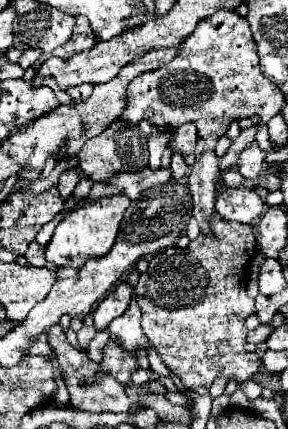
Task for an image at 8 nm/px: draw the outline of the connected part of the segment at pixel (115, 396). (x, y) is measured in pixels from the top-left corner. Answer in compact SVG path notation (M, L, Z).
M60 326L48 328L48 340L50 340L50 346L56 350L58 364L62 368L66 388L70 392L70 404L74 408L88 410L88 412L126 412L128 404L132 404L132 402L126 396L124 386L118 384L112 374L104 374L104 380L100 384L92 384L92 378L94 376L100 376L100 364L90 362L90 358L88 358L88 354L84 350L72 348L70 342L66 340L66 336L64 336L64 332L62 332Z

